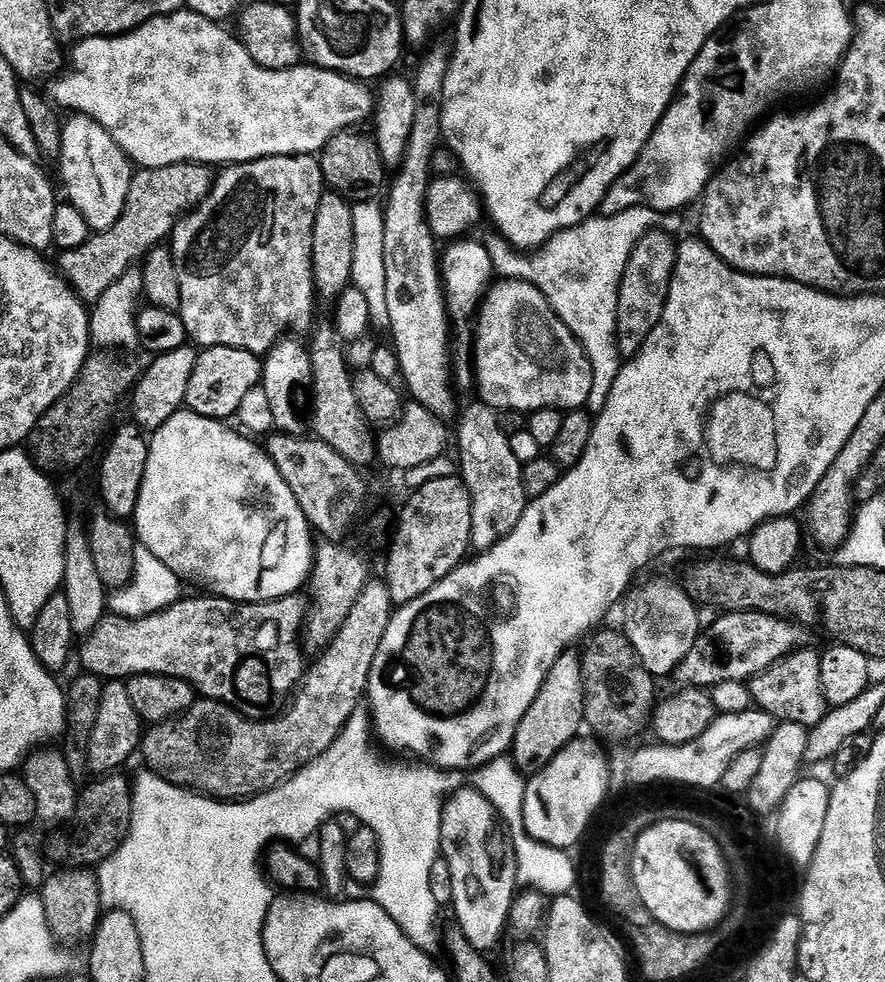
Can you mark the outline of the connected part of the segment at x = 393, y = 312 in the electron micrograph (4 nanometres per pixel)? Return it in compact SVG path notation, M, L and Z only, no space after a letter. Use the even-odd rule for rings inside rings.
M446 296L440 297L440 304L386 304L386 312L384 318L388 320L388 328L390 330L390 346L395 350L396 357L399 362L400 380L403 381L408 388L411 396L409 396L415 403L422 405L424 408L428 408L437 416L440 420L449 420L457 415L458 407L456 408L456 402L454 400L454 394L450 388L450 356L448 354L448 326L450 327L450 317L446 306Z

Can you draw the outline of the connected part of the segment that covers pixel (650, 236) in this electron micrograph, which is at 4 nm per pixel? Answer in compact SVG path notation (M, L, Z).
M655 228L643 233L635 244L619 284L618 310L616 311L616 345L621 357L631 358L640 352L646 337L656 328L664 313L669 282L676 265L677 241Z

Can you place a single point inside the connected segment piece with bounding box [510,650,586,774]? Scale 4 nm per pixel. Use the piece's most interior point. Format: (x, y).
(554, 719)

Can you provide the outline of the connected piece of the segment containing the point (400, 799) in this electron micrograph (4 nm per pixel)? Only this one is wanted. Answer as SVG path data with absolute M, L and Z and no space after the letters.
M357 709L347 720L330 748L319 755L316 760L328 760L328 796L336 792L336 800L352 804L349 815L358 819L361 825L374 830L377 848L380 851L379 876L370 888L371 899L382 906L412 941L424 951L433 951L438 942L438 930L434 922L440 913L430 888L434 866L441 853L441 820L446 801L451 793L449 776L443 769L428 764L406 766L384 760L374 749L374 726L371 713Z

